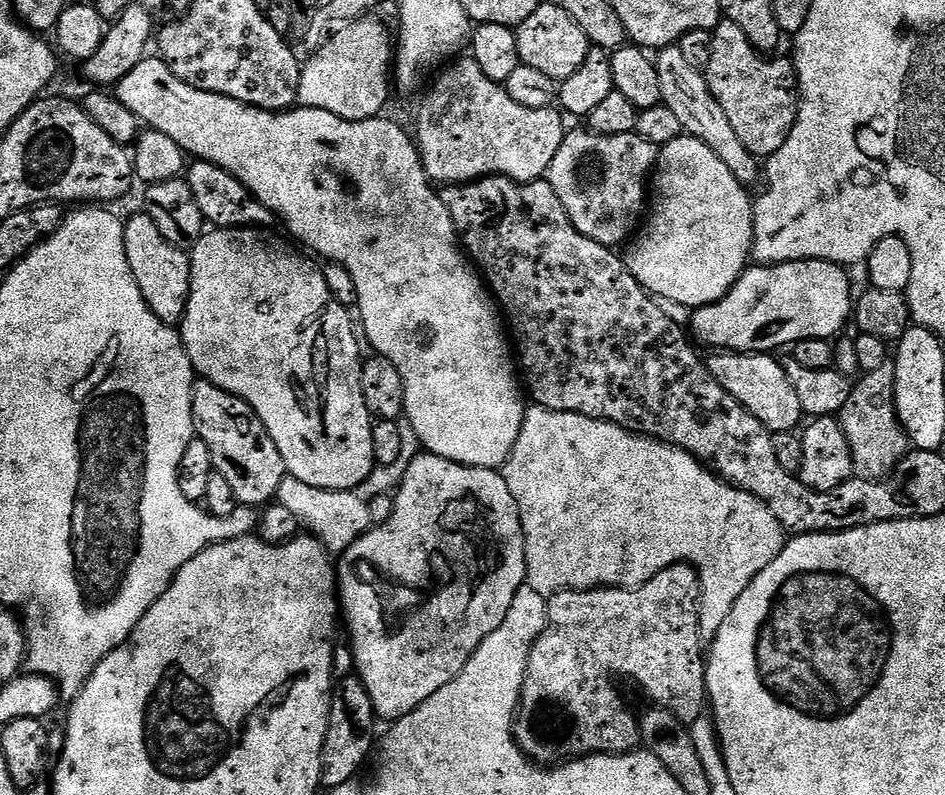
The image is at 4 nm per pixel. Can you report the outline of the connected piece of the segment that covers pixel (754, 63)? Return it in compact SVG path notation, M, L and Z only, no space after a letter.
M727 18L721 19L721 22L717 28L713 28L712 31L712 41L714 42L714 50L710 53L710 66L706 69L703 69L704 77L706 82L710 86L710 94L714 94L714 98L718 102L718 106L722 106L722 110L726 113L726 119L730 122L731 128L738 133L738 139L742 141L742 146L746 146L746 150L750 150L750 154L757 158L767 158L774 155L778 150L782 150L782 145L785 144L786 138L790 138L790 130L794 130L794 122L798 118L798 110L800 109L800 83L798 82L798 74L796 73L796 65L791 59L788 60L772 60L776 58L769 58L767 55L764 55L758 51L756 47L750 42L750 38L746 38L746 34L742 34L742 30L734 22L730 22Z

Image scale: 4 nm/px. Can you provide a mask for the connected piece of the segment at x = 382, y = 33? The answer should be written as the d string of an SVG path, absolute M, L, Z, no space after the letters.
M363 18L358 19L347 26L344 26L336 36L332 37L332 39L319 49L315 53L316 56L312 61L305 63L300 70L300 85L298 86L298 100L303 107L313 108L314 110L330 110L330 114L338 114L338 118L342 118L343 120L375 120L377 117L381 115L380 112L384 107L388 104L388 84L390 88L390 69L394 64L394 40L388 37L388 32L383 28L382 25L379 24L376 20L370 20L372 18Z

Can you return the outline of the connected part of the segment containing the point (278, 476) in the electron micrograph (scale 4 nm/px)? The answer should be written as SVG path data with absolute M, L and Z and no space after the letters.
M197 379L194 386L194 430L210 450L216 472L230 482L240 506L264 506L279 493L286 469L274 438L262 426L258 414L242 398L214 386L209 380Z

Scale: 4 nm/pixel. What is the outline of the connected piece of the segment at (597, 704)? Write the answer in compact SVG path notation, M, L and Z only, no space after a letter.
M691 564L664 568L640 588L569 590L556 592L547 601L546 630L532 647L514 721L516 742L529 760L541 766L559 766L582 756L633 751L640 744L640 725L637 717L628 713L612 681L615 676L633 680L655 707L672 712L686 725L705 715L708 683L704 677L706 656L700 653L700 576Z

